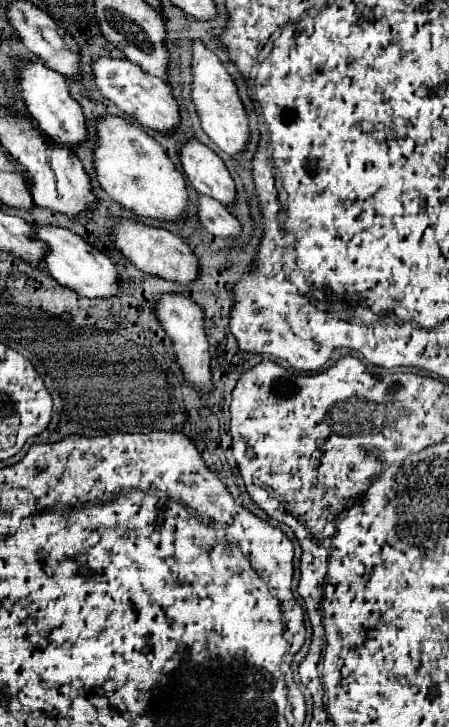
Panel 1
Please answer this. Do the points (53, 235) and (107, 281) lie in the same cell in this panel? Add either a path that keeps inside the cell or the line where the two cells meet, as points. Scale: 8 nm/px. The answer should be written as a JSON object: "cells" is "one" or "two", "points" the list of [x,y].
{"cells":"one","points":[[79,265]]}

